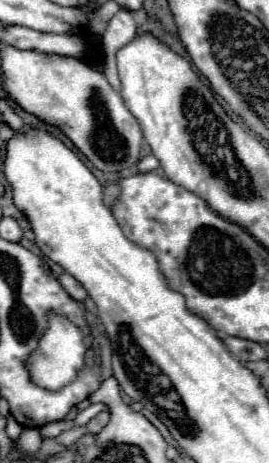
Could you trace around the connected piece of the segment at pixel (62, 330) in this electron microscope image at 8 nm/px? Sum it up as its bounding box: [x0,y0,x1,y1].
[28,316,86,390]

